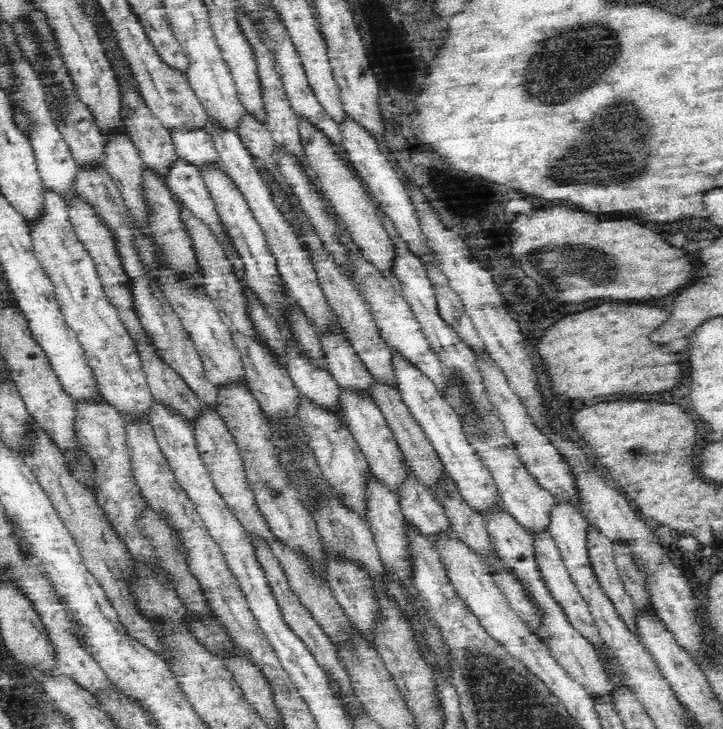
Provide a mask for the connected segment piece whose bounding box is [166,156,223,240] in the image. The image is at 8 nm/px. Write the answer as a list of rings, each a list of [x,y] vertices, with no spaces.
[[[176,156],[166,170],[167,185],[182,208],[187,208],[192,215],[205,222],[219,240],[222,240],[223,224],[214,210],[208,189],[200,176],[198,165],[188,159]]]

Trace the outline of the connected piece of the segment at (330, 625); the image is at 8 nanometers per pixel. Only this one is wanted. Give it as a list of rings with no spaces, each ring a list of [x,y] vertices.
[[[272,537],[272,555],[278,560],[290,588],[299,596],[301,603],[319,622],[323,631],[334,638],[340,624],[346,622],[347,614],[326,583],[314,579],[312,573],[306,573],[306,565],[302,563],[299,554],[289,550]]]

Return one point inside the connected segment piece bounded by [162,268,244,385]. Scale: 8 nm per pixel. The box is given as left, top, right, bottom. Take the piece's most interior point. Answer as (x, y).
(220, 358)

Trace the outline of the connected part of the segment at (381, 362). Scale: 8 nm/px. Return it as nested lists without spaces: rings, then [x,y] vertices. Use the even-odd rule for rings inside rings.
[[[300,212],[299,217],[303,220],[305,237],[310,243],[313,252],[313,260],[314,263],[316,263],[316,266],[313,267],[317,273],[318,283],[328,300],[330,307],[337,315],[337,322],[339,323],[340,328],[342,328],[344,334],[346,334],[350,345],[352,345],[354,351],[359,355],[369,372],[375,374],[375,376],[379,376],[382,380],[387,380],[387,382],[391,382],[391,384],[395,385],[394,371],[392,371],[392,367],[390,367],[391,348],[389,348],[382,339],[382,336],[376,327],[374,318],[372,317],[369,305],[365,304],[365,302],[357,296],[357,292],[353,290],[353,286],[349,284],[349,280],[339,272],[339,268],[336,268],[331,262],[328,253],[320,247],[320,241],[318,241],[318,237],[316,237],[316,233],[314,233],[312,227],[310,227],[310,224],[308,224],[308,221],[302,212]]]

